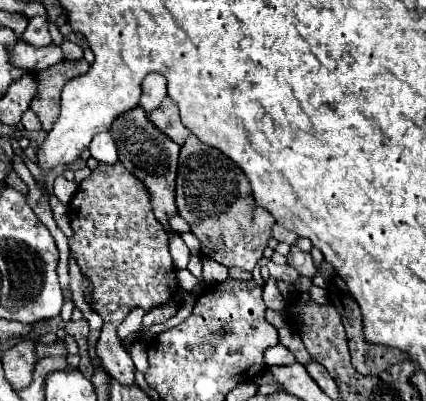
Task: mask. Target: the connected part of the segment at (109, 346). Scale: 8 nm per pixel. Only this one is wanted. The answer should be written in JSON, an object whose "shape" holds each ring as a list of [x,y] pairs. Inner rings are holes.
{"shape":[[[98,163],[98,167],[90,173],[90,177],[86,177],[80,183],[78,193],[68,203],[68,215],[74,229],[74,239],[70,243],[72,255],[80,265],[82,273],[86,273],[94,285],[94,301],[96,301],[94,311],[104,319],[104,327],[96,343],[96,353],[111,377],[122,385],[132,385],[135,382],[135,366],[120,343],[117,328],[124,321],[124,317],[130,313],[130,309],[140,307],[144,311],[150,311],[154,307],[168,303],[174,297],[178,289],[178,279],[176,279],[174,261],[168,251],[168,235],[158,223],[158,219],[154,217],[148,189],[122,163],[114,163],[114,165]]]}

